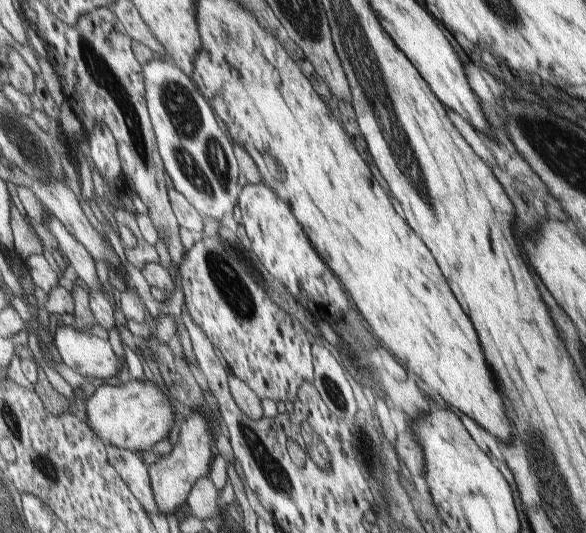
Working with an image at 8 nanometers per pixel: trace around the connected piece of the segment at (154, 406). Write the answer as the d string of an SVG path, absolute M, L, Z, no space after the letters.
M132 378L126 385L123 384L118 387L103 385L87 401L88 422L108 445L113 444L124 450L137 453L151 451L151 449L155 449L157 445L161 444L163 440L167 441L174 430L175 423L173 421L175 421L176 411L167 396L171 396L170 391L167 393L161 391L155 383L149 381L140 383Z

